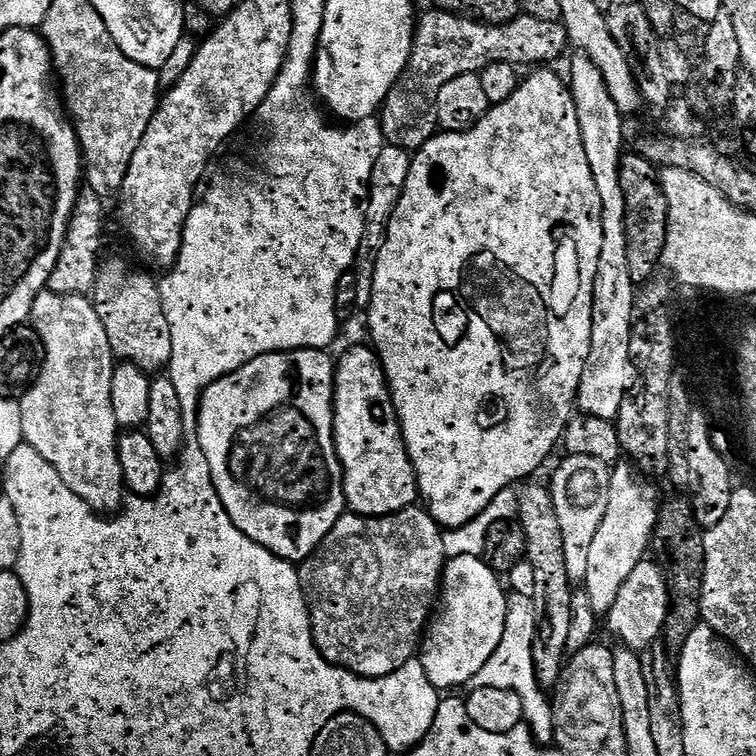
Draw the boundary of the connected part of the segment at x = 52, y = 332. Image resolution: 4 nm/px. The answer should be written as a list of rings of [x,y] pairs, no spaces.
[[[51,290],[38,294],[38,298],[32,307],[30,324],[31,327],[36,329],[44,343],[44,365],[40,371],[40,377],[36,379],[36,384],[25,396],[21,396],[19,399],[22,406],[24,444],[38,450],[38,454],[42,454],[42,458],[46,458],[46,462],[50,462],[50,466],[54,466],[54,470],[58,470],[62,482],[66,482],[66,486],[70,486],[70,490],[74,490],[74,494],[78,494],[82,498],[82,502],[89,504],[93,512],[97,514],[115,514],[121,511],[126,499],[126,489],[124,475],[122,474],[122,462],[118,458],[118,446],[116,445],[120,441],[122,429],[114,418],[114,406],[110,398],[110,388],[114,378],[114,357],[110,346],[110,338],[106,338],[106,326],[102,326],[102,318],[98,318],[96,307],[92,305],[92,301],[87,295],[68,296],[65,292],[53,292]]]

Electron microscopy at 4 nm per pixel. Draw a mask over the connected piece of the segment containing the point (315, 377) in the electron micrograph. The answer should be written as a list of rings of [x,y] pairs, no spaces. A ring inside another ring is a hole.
[[[299,348],[293,352],[271,352],[265,356],[259,356],[254,358],[248,364],[241,366],[237,372],[232,372],[228,376],[224,376],[221,380],[216,380],[209,386],[205,388],[200,394],[200,411],[196,413],[194,417],[194,423],[196,423],[196,436],[198,439],[199,448],[204,451],[204,457],[206,462],[210,466],[210,474],[212,475],[212,484],[216,487],[216,493],[218,498],[222,502],[222,506],[226,510],[226,514],[230,514],[230,518],[234,522],[234,526],[238,526],[238,530],[242,530],[242,534],[246,534],[246,538],[250,538],[254,542],[258,542],[258,546],[262,546],[266,550],[270,550],[279,560],[290,560],[293,562],[307,562],[316,555],[318,549],[320,549],[321,544],[323,544],[324,539],[327,538],[334,530],[334,526],[339,520],[346,515],[346,501],[344,499],[344,471],[340,465],[340,459],[336,453],[336,438],[332,434],[332,397],[336,391],[336,370],[334,367],[333,357],[328,357],[329,353],[327,351],[318,348]]]

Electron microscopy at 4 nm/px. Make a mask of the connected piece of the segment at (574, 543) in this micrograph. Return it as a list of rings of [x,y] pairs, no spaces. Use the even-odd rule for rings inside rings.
[[[567,455],[563,459],[555,470],[552,484],[549,483],[548,489],[552,493],[555,514],[558,515],[559,520],[559,530],[562,532],[567,577],[574,586],[578,586],[583,583],[586,576],[591,543],[594,542],[602,519],[605,518],[612,475],[609,465],[593,456]]]

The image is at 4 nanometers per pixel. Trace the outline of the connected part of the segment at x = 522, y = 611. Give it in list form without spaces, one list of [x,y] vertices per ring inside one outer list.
[[[512,592],[508,597],[508,609],[506,610],[506,630],[502,630],[502,642],[498,642],[498,650],[490,654],[490,662],[482,666],[474,678],[470,678],[467,689],[510,689],[522,697],[525,704],[525,723],[532,730],[532,735],[540,744],[551,745],[555,741],[553,726],[555,724],[555,711],[552,702],[545,698],[547,696],[537,682],[534,670],[534,638],[536,637],[536,602],[531,596],[523,596]]]

